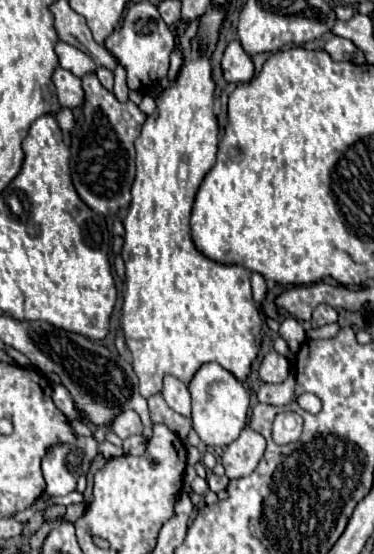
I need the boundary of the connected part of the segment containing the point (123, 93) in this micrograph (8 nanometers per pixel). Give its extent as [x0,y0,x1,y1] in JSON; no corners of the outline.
[113,64,129,102]

